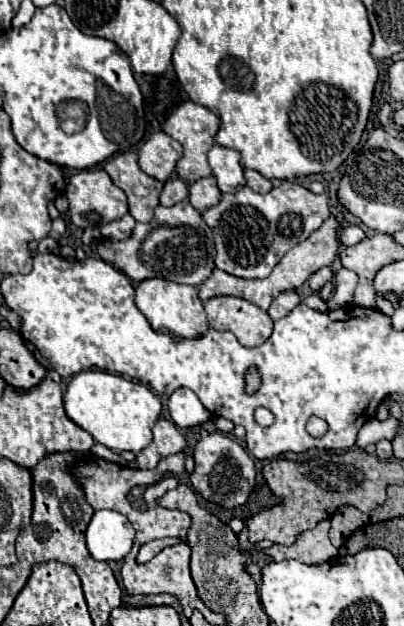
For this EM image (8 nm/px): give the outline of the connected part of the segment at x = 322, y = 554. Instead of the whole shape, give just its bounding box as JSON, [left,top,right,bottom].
[263,519,339,565]

